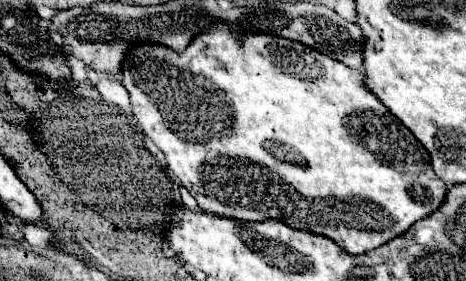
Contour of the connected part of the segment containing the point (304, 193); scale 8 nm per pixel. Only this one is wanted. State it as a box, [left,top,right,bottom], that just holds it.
[122,25,448,255]

